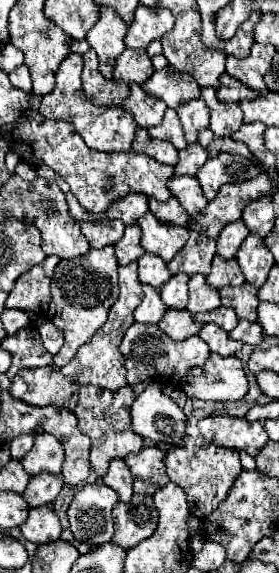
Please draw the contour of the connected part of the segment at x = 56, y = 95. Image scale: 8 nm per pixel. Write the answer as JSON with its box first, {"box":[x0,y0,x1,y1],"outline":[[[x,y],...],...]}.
{"box":[39,53,137,151],"outline":[[[71,53],[57,69],[55,79],[57,85],[51,93],[47,93],[41,99],[39,113],[45,119],[61,119],[71,125],[75,125],[77,133],[83,137],[83,141],[95,149],[95,151],[129,151],[137,125],[131,117],[131,113],[123,111],[121,107],[97,107],[91,101],[87,101],[83,93],[83,83],[81,83],[81,71],[83,71],[83,55]]]}

